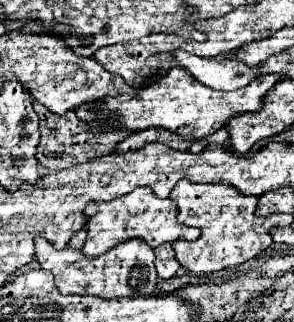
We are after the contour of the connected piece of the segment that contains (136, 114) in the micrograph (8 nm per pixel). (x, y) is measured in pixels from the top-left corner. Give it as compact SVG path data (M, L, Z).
M174 66L174 68L170 68L164 78L160 79L160 82L142 88L142 94L136 98L104 96L98 102L80 104L76 108L76 114L84 122L114 124L116 128L126 128L132 132L158 126L158 128L166 128L174 134L180 134L184 140L194 140L194 138L206 138L208 134L216 132L234 114L258 112L262 108L262 100L264 100L266 92L276 82L278 82L278 76L258 76L246 88L240 88L234 92L218 92L218 90L198 84L198 80L194 80L194 76L190 76L190 72L186 72L184 68Z

